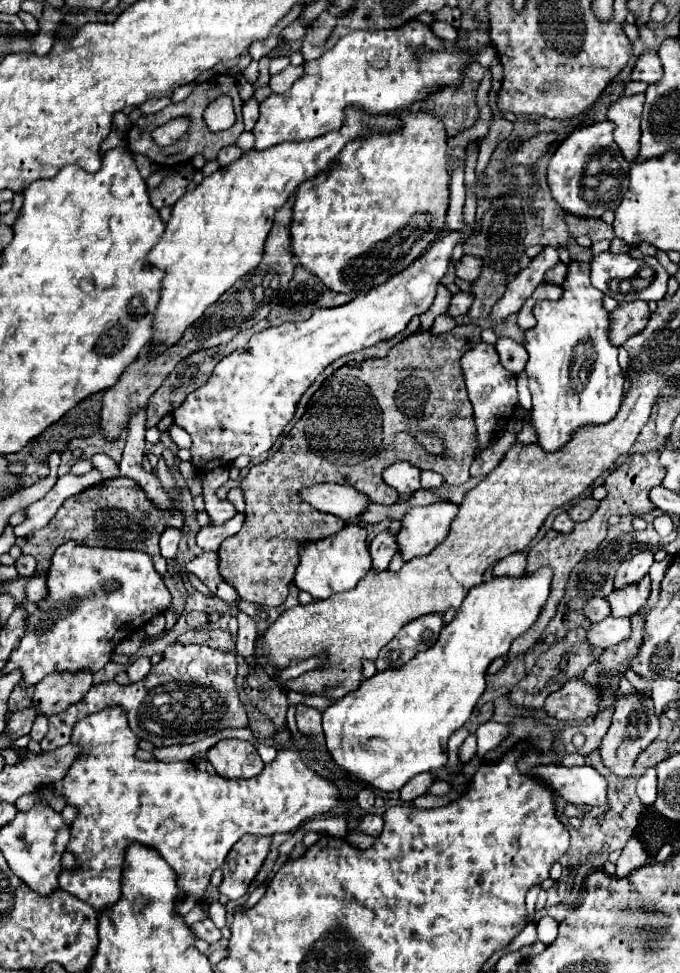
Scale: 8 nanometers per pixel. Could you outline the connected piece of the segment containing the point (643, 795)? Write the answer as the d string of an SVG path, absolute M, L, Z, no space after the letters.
M646 769L638 779L638 797L644 807L650 807L656 801L656 769Z

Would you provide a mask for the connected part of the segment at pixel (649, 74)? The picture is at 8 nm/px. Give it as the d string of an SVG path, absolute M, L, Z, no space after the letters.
M644 51L632 69L630 79L632 81L644 81L644 83L656 83L662 77L662 63L658 57L658 51Z

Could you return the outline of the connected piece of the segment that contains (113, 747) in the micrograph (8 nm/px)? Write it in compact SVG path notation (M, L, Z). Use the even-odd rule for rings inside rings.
M104 709L92 717L84 717L84 721L78 721L72 733L72 743L84 745L84 757L80 757L80 761L74 761L66 777L52 787L56 793L66 797L68 805L78 807L78 817L72 823L68 851L76 855L80 869L62 871L60 885L64 891L92 905L98 913L110 909L120 899L124 855L132 843L156 849L162 859L176 871L180 891L186 891L186 895L196 897L200 903L204 899L206 887L210 885L210 875L214 869L222 867L228 851L242 835L250 833L258 837L270 837L274 833L288 833L304 825L308 819L324 815L338 805L338 787L302 763L300 751L308 755L310 751L302 749L298 743L294 743L294 749L278 751L276 759L264 765L262 773L252 779L224 779L220 775L210 775L196 769L190 761L162 763L154 759L136 759L138 737L132 733L132 729L128 729L128 721L124 719L122 709Z

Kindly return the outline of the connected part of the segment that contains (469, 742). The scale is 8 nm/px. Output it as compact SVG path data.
M468 735L466 741L460 745L458 749L458 757L460 757L460 763L468 763L472 757L476 755L476 735Z

